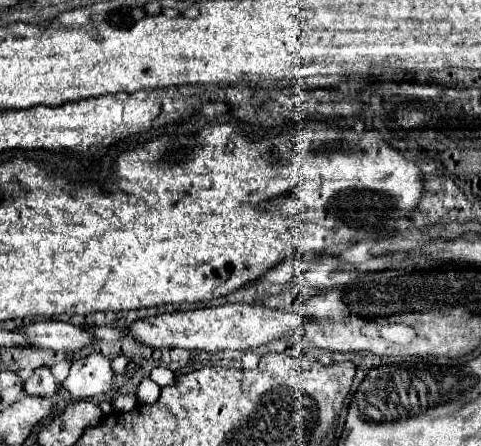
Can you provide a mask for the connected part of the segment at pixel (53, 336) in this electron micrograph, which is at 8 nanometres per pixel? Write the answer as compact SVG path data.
M37 321L21 329L31 347L53 351L81 351L95 343L89 327L77 327L63 321Z

